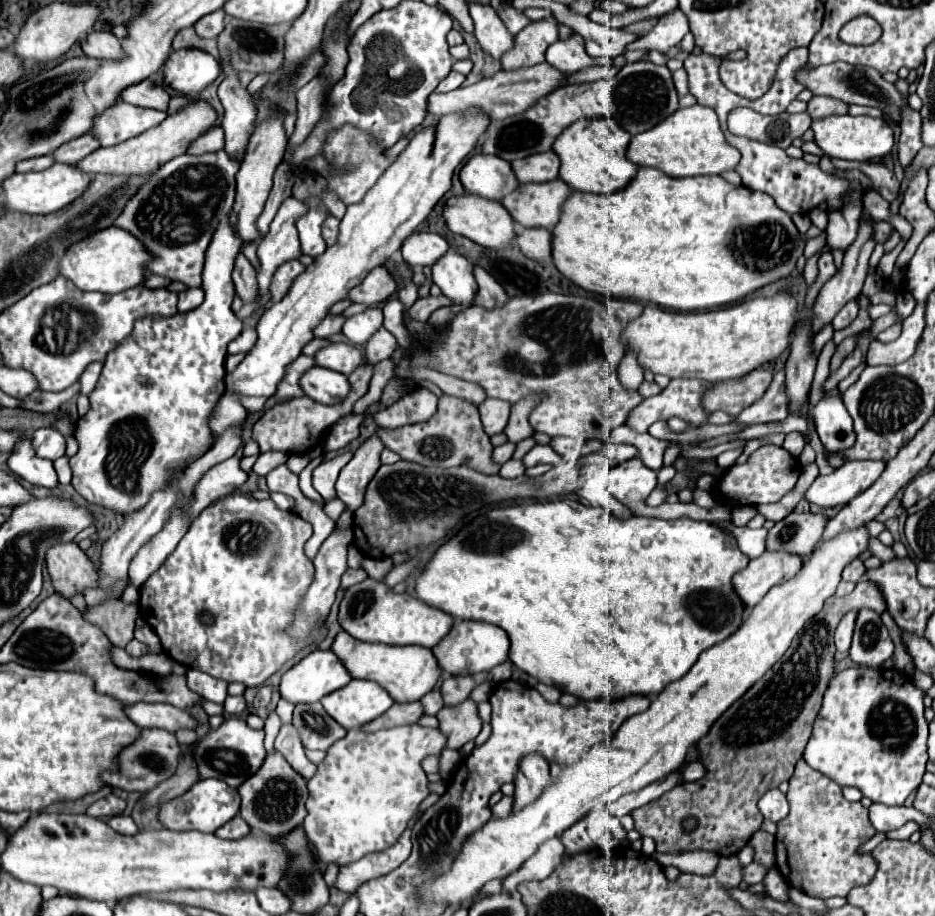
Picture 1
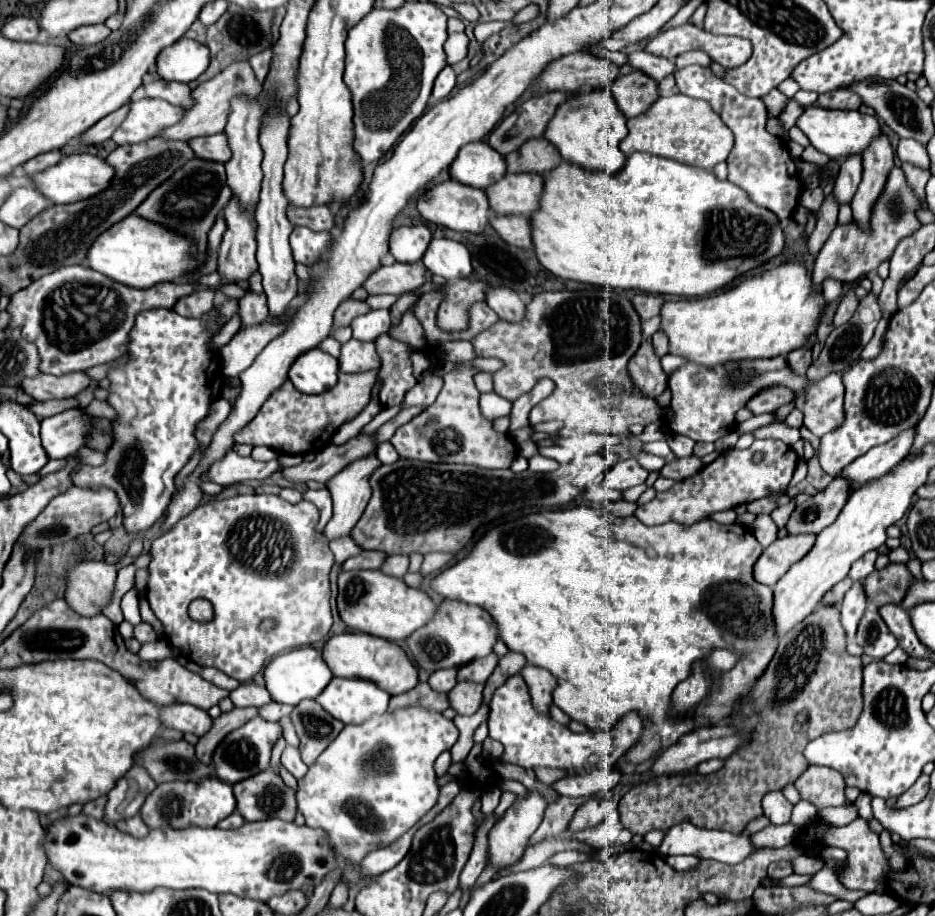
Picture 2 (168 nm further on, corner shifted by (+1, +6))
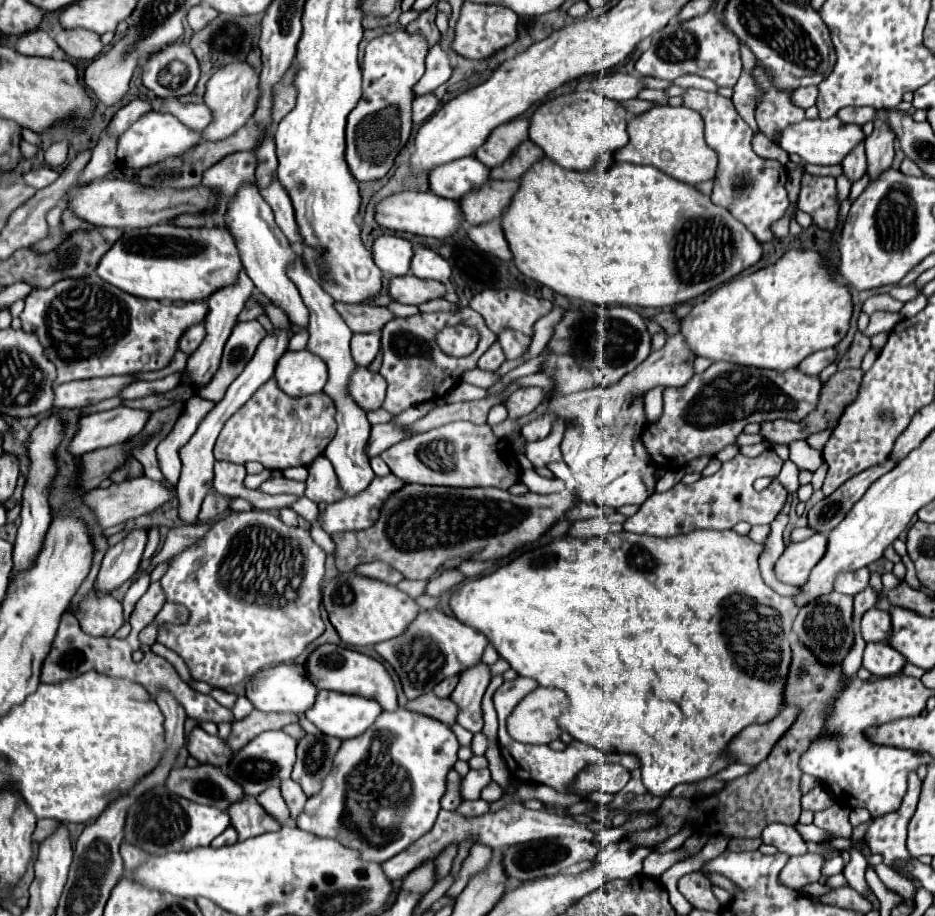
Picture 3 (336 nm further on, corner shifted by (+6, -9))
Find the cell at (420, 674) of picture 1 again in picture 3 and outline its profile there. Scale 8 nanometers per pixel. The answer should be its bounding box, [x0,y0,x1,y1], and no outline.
[304,643,398,711]

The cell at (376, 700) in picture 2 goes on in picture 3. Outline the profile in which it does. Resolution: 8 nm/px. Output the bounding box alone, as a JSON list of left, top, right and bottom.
[304,691,382,739]

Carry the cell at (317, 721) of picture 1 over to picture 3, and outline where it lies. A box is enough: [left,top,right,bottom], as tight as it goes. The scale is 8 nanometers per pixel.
[292,735,340,797]

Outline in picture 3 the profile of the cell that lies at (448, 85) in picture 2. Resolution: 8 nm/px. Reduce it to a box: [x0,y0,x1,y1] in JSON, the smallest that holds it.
[412,93,438,125]

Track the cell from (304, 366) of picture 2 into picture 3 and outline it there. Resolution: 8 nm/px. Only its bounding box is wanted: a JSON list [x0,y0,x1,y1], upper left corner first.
[276,351,328,397]

